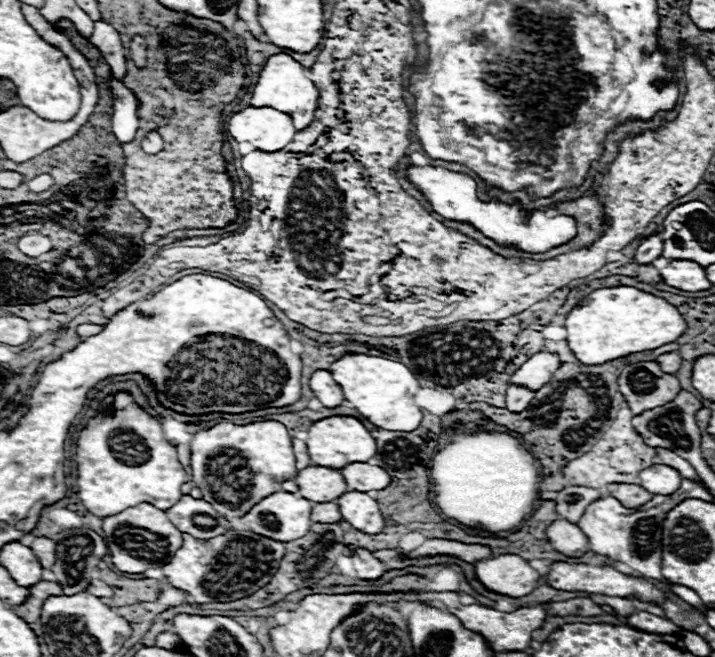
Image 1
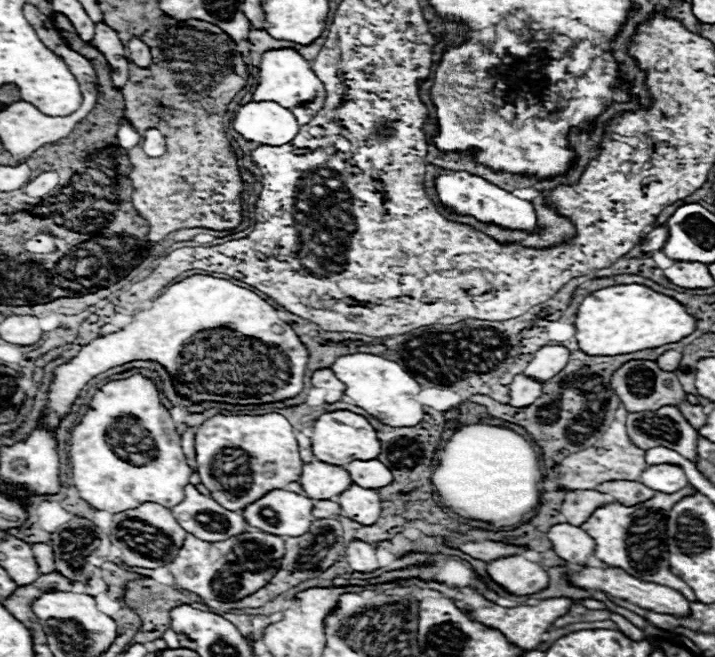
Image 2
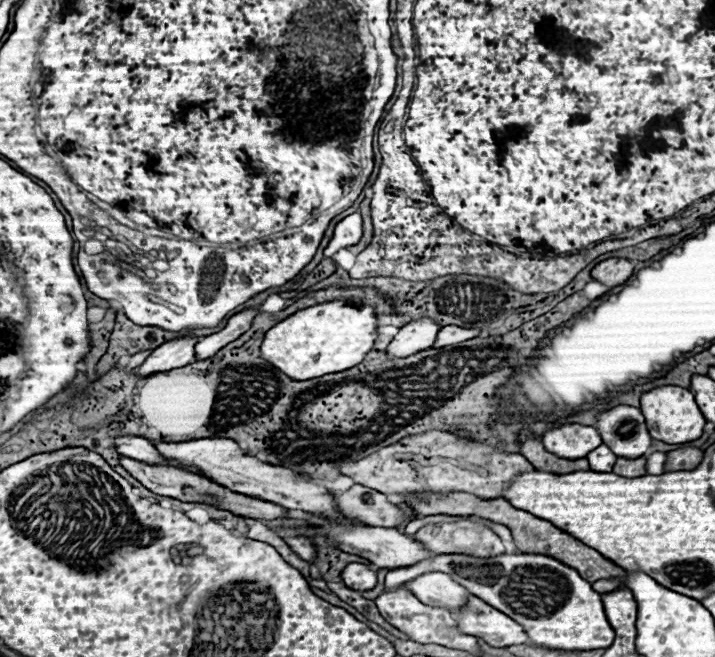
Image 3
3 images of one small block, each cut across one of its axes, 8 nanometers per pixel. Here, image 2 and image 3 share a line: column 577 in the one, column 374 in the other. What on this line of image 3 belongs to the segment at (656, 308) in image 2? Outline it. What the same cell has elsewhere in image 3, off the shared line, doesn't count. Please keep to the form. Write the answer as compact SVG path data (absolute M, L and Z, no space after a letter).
M332 300L304 308L278 322L264 334L260 356L292 380L312 380L344 372L360 364L376 340L376 316L372 306Z

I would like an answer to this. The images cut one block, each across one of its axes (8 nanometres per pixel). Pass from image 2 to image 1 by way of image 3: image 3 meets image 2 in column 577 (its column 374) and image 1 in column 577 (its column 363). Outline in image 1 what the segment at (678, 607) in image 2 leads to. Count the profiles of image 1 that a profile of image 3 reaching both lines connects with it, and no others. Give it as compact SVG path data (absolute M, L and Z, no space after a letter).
M554 562L550 566L550 572L540 580L540 584L548 584L556 590L568 590L568 592L588 592L588 594L608 594L608 596L630 596L636 594L642 600L648 602L662 602L664 592L654 586L652 582L644 582L636 576L628 576L618 572L612 566L588 566L588 564L568 564L568 562Z

